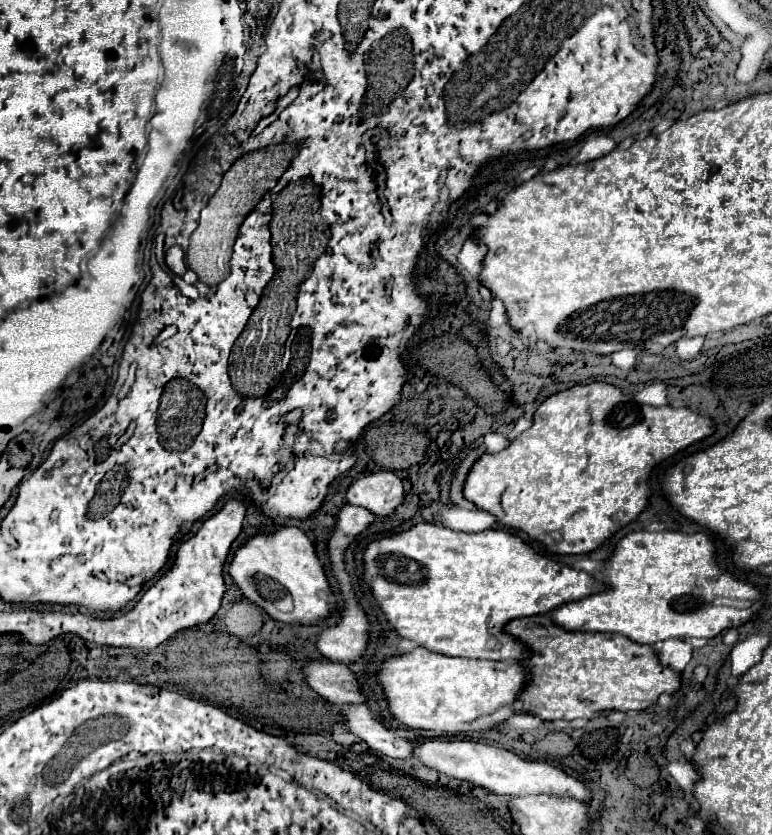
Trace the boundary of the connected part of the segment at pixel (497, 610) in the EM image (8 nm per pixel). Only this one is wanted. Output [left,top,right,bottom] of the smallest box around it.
[363,522,601,660]

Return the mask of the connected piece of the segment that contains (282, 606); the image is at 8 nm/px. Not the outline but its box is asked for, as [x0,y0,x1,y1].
[227,526,335,624]

